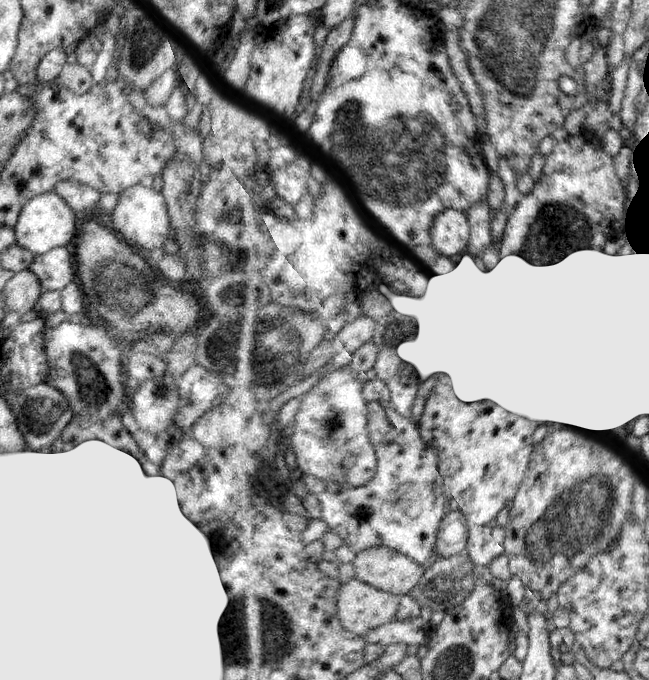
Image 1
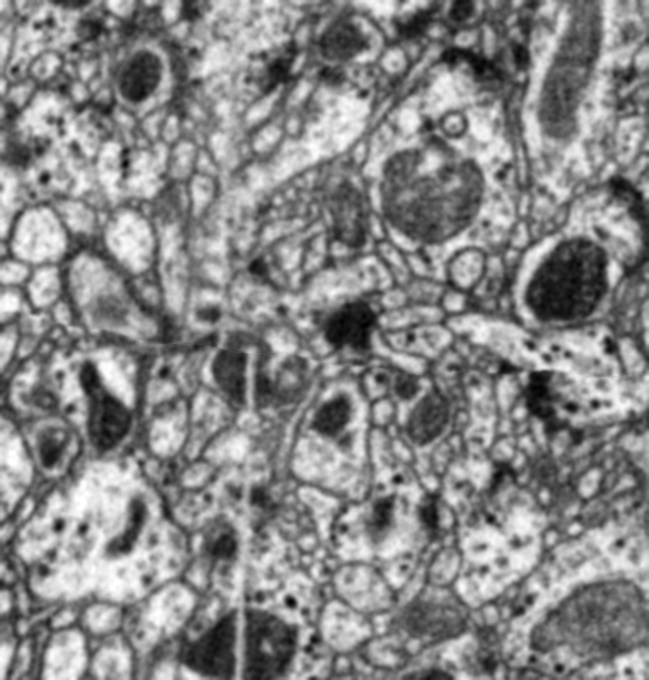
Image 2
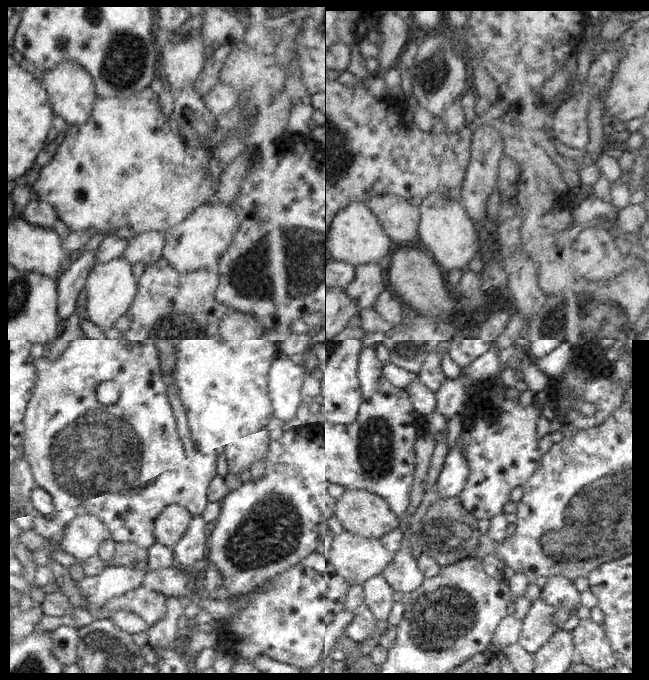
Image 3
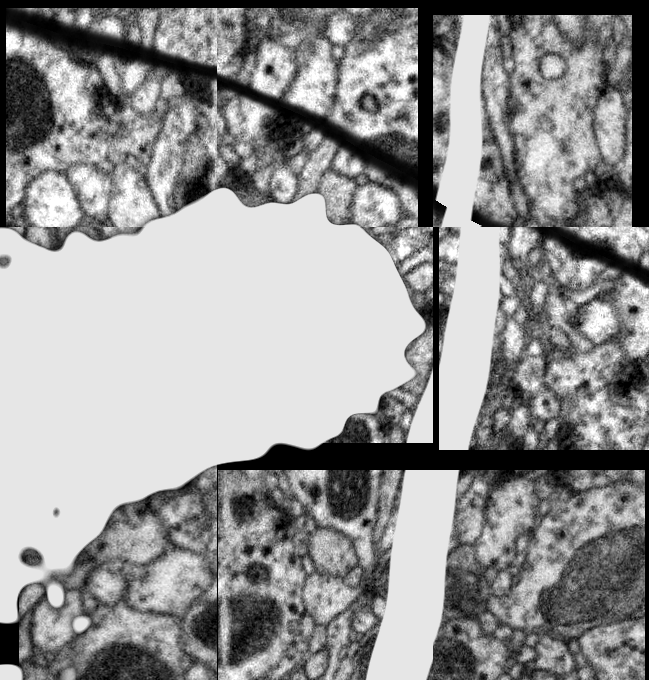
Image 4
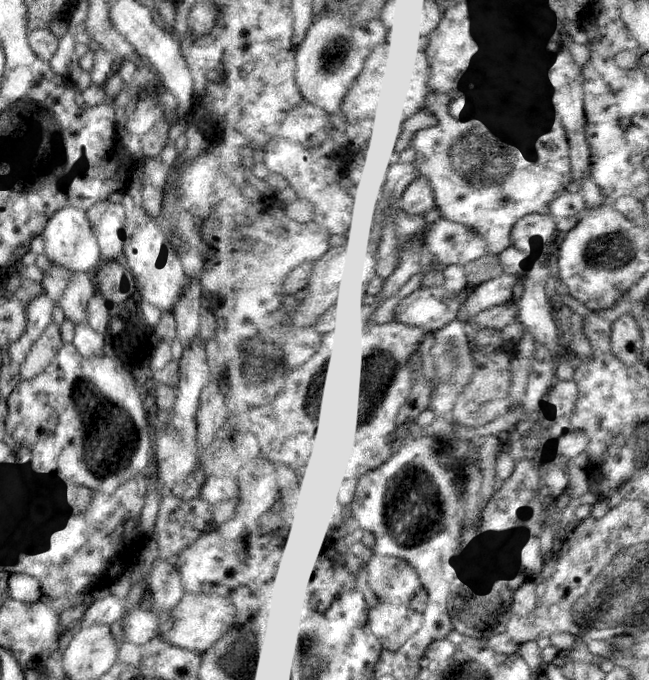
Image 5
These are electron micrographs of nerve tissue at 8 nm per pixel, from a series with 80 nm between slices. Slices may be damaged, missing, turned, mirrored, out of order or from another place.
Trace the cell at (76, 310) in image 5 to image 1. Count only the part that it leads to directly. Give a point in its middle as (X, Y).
(53, 268)

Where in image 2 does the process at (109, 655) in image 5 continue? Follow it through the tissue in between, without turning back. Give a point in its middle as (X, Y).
(66, 658)

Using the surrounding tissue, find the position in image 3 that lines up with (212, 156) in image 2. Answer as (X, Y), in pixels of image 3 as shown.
(513, 132)

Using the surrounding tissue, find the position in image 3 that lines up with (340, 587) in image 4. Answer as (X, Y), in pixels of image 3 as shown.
(378, 547)

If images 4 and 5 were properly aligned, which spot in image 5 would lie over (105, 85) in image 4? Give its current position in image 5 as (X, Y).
(115, 125)

